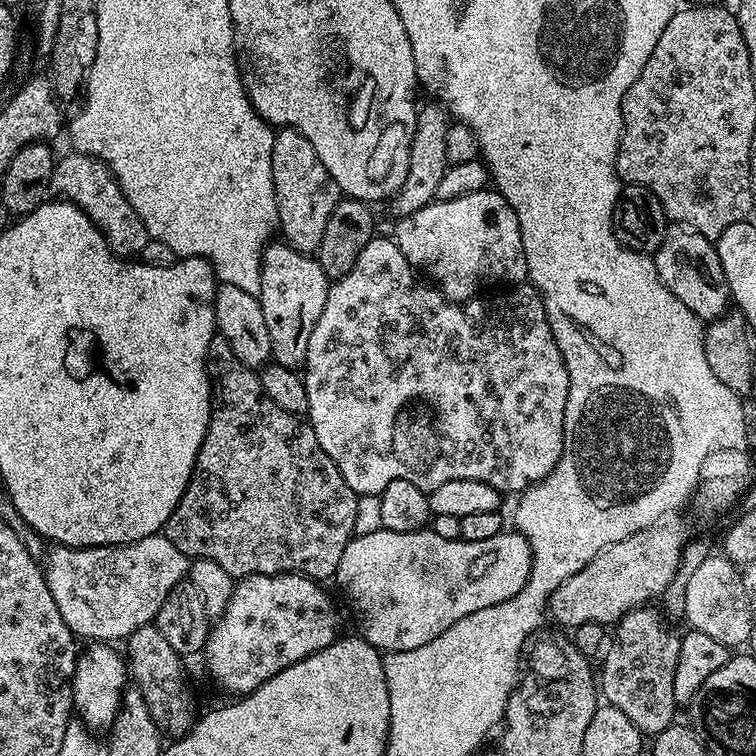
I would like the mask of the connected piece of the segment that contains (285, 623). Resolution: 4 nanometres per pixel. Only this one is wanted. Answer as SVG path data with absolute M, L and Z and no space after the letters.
M283 572L277 576L258 574L237 579L226 610L211 625L202 653L202 661L209 674L216 679L217 686L233 692L231 695L236 698L248 696L258 690L258 686L274 678L274 674L335 642L341 635L336 604L320 588L323 587L317 581L308 576L297 576L295 572Z

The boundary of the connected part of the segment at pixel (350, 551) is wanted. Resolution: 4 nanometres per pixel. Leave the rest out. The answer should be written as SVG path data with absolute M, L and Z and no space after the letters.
M381 528L378 532L361 532L353 535L346 550L342 550L335 583L340 583L353 610L360 612L360 620L364 623L362 639L381 653L405 652L434 642L434 638L450 630L454 622L466 618L466 614L514 599L530 578L532 548L528 539L515 530L502 531L494 538L486 538L486 542L447 540L432 531L391 532Z

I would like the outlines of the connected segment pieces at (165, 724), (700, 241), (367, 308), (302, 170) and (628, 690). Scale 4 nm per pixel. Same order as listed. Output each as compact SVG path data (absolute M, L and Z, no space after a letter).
M150 623L134 630L127 638L126 647L128 647L126 667L130 673L131 683L134 685L135 691L142 694L142 698L150 710L150 718L154 718L158 730L168 738L179 738L191 732L197 722L198 711L196 712L196 704L192 701L192 692L188 689L188 680L184 677L185 661L174 650L174 646L170 646L170 642L166 642L166 638L162 638L162 634L158 634L155 623Z
M669 223L662 246L654 253L656 273L661 282L702 322L717 320L730 308L730 297L726 275L719 262L715 243L698 230L685 224Z
M381 234L373 235L372 240L366 242L366 246L362 246L362 254L358 254L358 262L354 266L354 270L350 270L350 274L346 274L341 280L335 281L335 283L329 287L326 306L322 310L322 318L318 318L318 322L314 326L314 331L310 334L310 346L306 346L306 358L302 365L302 375L304 377L304 385L306 386L306 398L308 399L306 420L307 423L312 425L314 434L318 438L318 446L322 446L322 450L326 450L326 454L330 454L330 458L338 466L342 478L346 478L346 486L350 486L350 490L354 490L360 496L379 496L382 490L386 490L386 486L390 486L392 480L409 480L410 482L414 482L414 486L418 486L423 492L429 493L438 486L442 486L442 482L454 482L458 478L474 478L478 482L486 482L490 486L498 489L501 494L508 494L508 492L516 492L515 494L523 493L525 488L532 487L533 484L544 480L552 473L554 466L558 462L558 458L562 454L562 446L564 445L568 371L566 370L566 362L558 350L558 342L554 338L554 334L548 325L548 315L544 309L544 299L540 297L540 291L532 287L531 283L525 282L509 287L507 290L504 290L508 292L502 293L501 296L488 296L485 300L473 298L463 302L450 301L440 293L439 288L421 279L416 269L412 267L412 263L406 258L406 254L402 254L402 250L396 245L395 239L388 237L387 240L386 237L380 235Z
M281 128L274 135L272 147L272 177L276 195L276 218L279 235L294 250L315 254L322 242L326 222L342 199L338 182L330 178L330 170L322 166L318 150L295 128Z
M641 606L624 615L603 653L604 665L598 668L599 695L610 706L622 710L622 714L626 714L636 729L648 738L670 727L678 711L674 698L674 666L678 666L680 636L669 632L664 626L663 615L657 612L652 606Z

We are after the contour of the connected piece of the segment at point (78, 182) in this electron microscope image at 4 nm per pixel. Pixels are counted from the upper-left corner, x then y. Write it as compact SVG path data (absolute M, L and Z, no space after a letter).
M69 151L69 156L60 156L56 161L48 187L59 199L69 200L89 216L94 226L106 238L113 252L125 258L136 258L141 255L150 239L142 218L126 202L126 194L118 186L114 174L99 158L88 156L84 152Z

